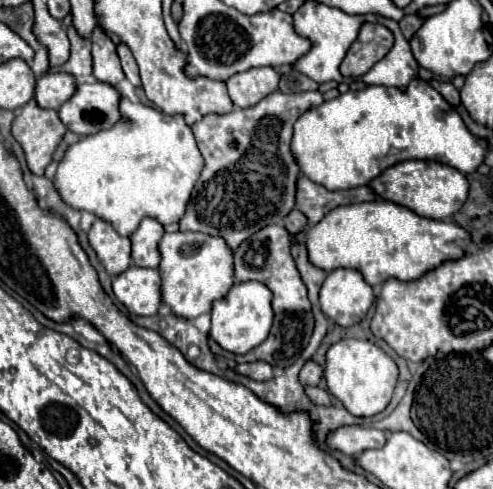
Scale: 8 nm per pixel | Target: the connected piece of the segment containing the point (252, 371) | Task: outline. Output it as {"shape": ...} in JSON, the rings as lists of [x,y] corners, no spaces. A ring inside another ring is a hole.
{"shape":[[[254,361],[254,363],[244,363],[236,367],[236,373],[252,377],[256,381],[268,381],[274,375],[274,367],[266,361]]]}

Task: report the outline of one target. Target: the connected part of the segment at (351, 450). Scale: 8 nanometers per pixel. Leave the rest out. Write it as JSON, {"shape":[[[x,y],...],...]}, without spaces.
{"shape":[[[340,427],[328,437],[328,445],[346,455],[360,455],[368,449],[382,449],[390,433],[374,427]]]}

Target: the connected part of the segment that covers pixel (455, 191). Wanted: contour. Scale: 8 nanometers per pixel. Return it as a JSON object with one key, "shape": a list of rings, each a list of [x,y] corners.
{"shape":[[[404,161],[400,165],[392,165],[392,169],[386,169],[380,177],[376,177],[376,181],[370,181],[370,187],[376,189],[378,197],[432,219],[452,217],[468,199],[470,189],[464,173],[438,161]]]}

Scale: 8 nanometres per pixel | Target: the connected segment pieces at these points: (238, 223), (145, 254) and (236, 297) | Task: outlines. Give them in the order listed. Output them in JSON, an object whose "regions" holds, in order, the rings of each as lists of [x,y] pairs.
{"regions":[[[[274,91],[254,107],[248,109],[238,107],[232,113],[204,117],[196,125],[192,125],[192,133],[204,157],[204,169],[192,191],[192,201],[188,203],[186,215],[180,221],[180,231],[200,231],[208,235],[220,235],[228,241],[230,249],[238,249],[238,245],[244,239],[264,229],[266,225],[282,223],[284,217],[296,207],[296,183],[300,177],[300,165],[296,163],[290,149],[292,125],[304,111],[320,105],[322,101],[324,99],[320,91],[302,91],[292,95]]],[[[148,217],[140,223],[136,233],[132,233],[132,261],[138,267],[158,267],[162,261],[160,255],[160,237],[164,235],[164,225]]],[[[244,281],[236,283],[230,293],[216,301],[212,307],[212,327],[210,337],[226,351],[234,355],[244,355],[256,345],[260,345],[272,327],[274,311],[272,311],[272,291],[260,281]]]]}

